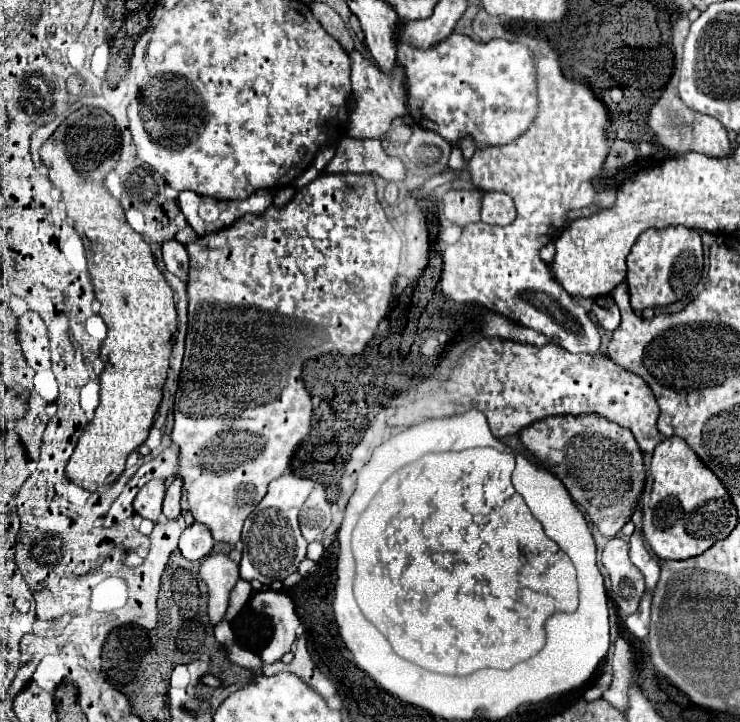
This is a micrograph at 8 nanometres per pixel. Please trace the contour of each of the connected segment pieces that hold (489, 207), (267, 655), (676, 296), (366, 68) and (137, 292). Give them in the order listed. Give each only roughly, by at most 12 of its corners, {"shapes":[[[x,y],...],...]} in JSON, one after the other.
{"shapes":[[[505,193],[481,195],[481,221],[509,225],[513,199]],[[257,591],[251,609],[273,621],[265,663],[291,651],[299,617],[285,591]],[[685,227],[645,231],[627,257],[631,307],[681,301],[703,245]],[[351,51],[349,137],[381,139],[407,115],[405,67]],[[81,107],[39,151],[87,249],[99,407],[65,469],[113,483],[147,439],[177,329],[103,183],[119,127]]]}

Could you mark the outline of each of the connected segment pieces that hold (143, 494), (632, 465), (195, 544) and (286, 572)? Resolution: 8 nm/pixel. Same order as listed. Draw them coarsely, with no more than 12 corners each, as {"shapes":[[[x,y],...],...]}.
{"shapes":[[[165,481],[145,483],[135,501],[135,513],[157,521],[165,497]],[[555,415],[519,439],[615,537],[643,453],[601,415]],[[197,521],[179,539],[181,555],[191,561],[207,557],[213,535]],[[285,473],[243,527],[241,579],[273,585],[305,559],[297,515],[315,481]]]}

